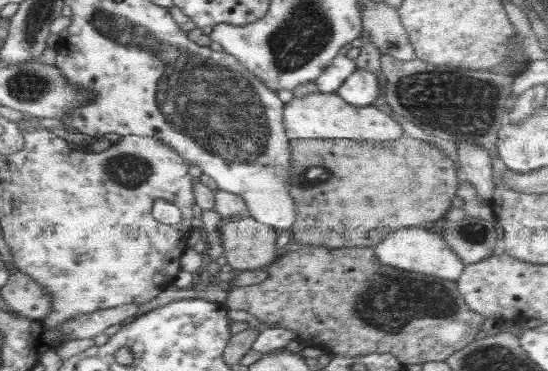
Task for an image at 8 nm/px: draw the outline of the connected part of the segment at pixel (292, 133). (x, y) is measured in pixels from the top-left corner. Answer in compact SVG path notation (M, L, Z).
M313 93L303 99L291 99L282 109L285 136L291 140L353 139L382 145L403 137L404 132L391 116L379 111L374 105L357 107L347 104L336 93Z

